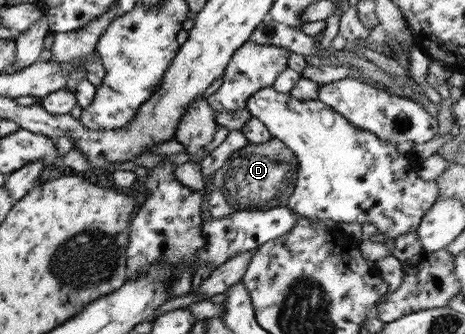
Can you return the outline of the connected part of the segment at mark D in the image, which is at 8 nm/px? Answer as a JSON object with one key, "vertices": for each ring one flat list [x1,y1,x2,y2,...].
{"vertices":[[274,137,265,144,247,143,221,167,212,184,225,195,227,202,237,210,254,211,259,208,285,206,292,195,298,171,295,153]]}

